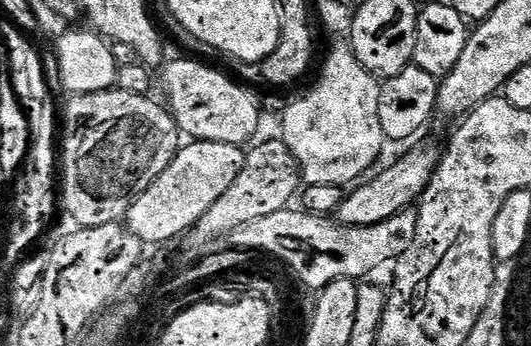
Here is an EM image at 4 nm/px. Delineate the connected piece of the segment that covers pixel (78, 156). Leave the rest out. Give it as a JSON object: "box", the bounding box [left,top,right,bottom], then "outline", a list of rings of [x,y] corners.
{"box":[61,90,181,229],"outline":[[[120,90],[72,95],[67,104],[67,137],[61,140],[61,204],[76,220],[80,229],[100,228],[122,221],[131,208],[132,199],[139,196],[173,162],[181,147],[181,133],[170,111],[150,95],[138,96]]]}

